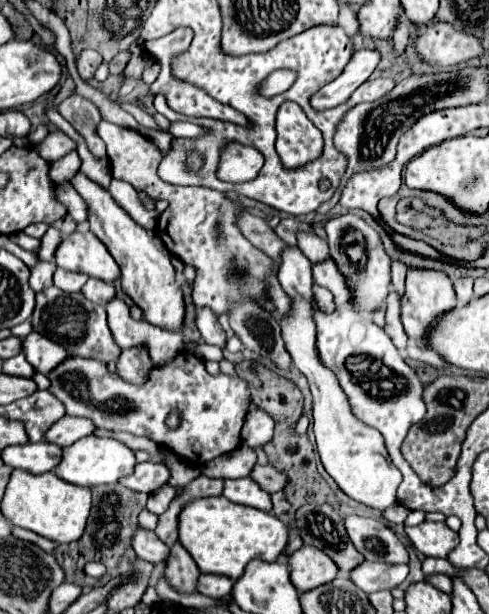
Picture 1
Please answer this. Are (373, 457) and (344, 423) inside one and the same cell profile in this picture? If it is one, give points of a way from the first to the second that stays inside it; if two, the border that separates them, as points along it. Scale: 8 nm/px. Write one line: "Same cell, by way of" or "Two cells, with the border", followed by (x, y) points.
Same cell, by way of (370, 458)

